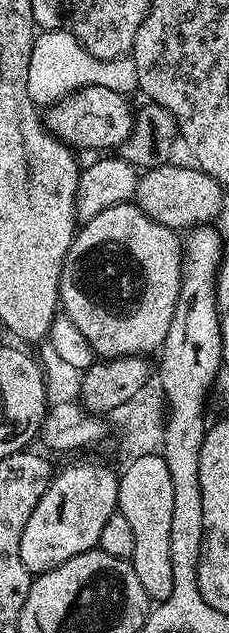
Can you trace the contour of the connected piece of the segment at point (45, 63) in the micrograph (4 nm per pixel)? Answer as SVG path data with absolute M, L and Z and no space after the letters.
M67 29L53 31L40 30L35 36L33 57L29 57L29 97L37 105L57 103L67 95L79 91L82 87L101 85L105 89L134 92L138 88L135 62L129 57L121 59L98 59L83 48L79 38Z

